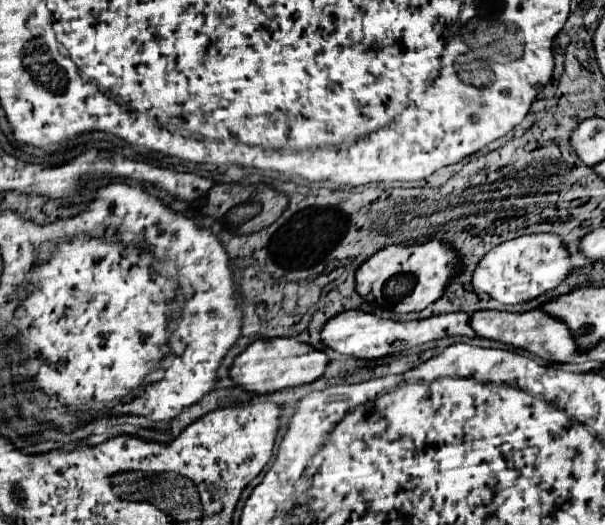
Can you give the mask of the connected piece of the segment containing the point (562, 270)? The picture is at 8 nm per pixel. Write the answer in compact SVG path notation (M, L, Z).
M552 233L538 235L522 235L512 241L504 241L504 245L496 245L490 249L472 273L472 287L476 291L484 291L500 303L526 303L554 287L558 287L566 275L572 271L572 263L568 261L568 253L562 247L560 237Z

